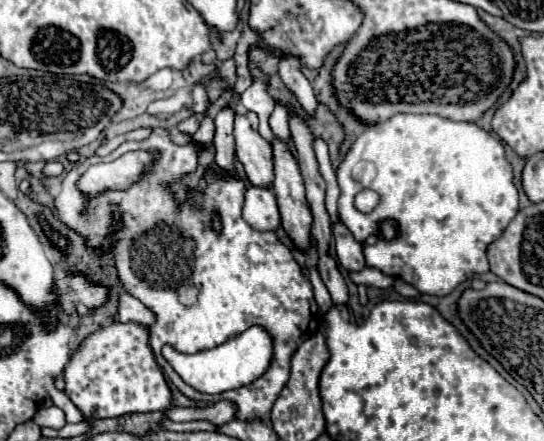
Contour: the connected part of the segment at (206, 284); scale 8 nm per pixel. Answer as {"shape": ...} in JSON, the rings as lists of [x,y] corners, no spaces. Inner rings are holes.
{"shape":[[[165,130],[153,132],[153,136],[143,142],[125,144],[137,144],[137,148],[155,148],[161,150],[163,156],[147,174],[147,178],[143,178],[137,186],[131,186],[123,192],[109,192],[93,200],[93,210],[85,212],[85,218],[81,218],[81,206],[85,206],[85,202],[79,200],[81,194],[77,194],[75,188],[77,174],[83,174],[95,162],[113,160],[115,156],[119,156],[121,148],[109,154],[109,158],[91,156],[75,164],[65,174],[61,194],[55,198],[55,208],[61,222],[81,234],[87,248],[95,246],[95,250],[99,252],[113,252],[115,268],[123,288],[155,314],[155,322],[147,326],[147,330],[157,364],[189,400],[229,400],[237,408],[235,420],[267,422],[271,406],[289,380],[293,352],[301,346],[301,342],[305,342],[319,330],[321,312],[313,298],[309,278],[303,276],[301,266],[295,262],[291,250],[283,242],[279,242],[275,232],[253,230],[243,220],[241,208],[247,186],[241,178],[227,176],[219,170],[207,170],[205,190],[191,190],[189,198],[183,204],[175,202],[173,194],[169,192],[169,184],[197,170],[201,152],[199,144],[189,142],[177,146],[169,140],[169,132]],[[215,212],[219,212],[221,216],[219,234],[211,226]],[[253,324],[263,326],[273,336],[273,364],[261,378],[251,382],[249,386],[225,394],[209,396],[195,392],[189,384],[177,378],[175,370],[161,354],[161,348],[165,344],[173,346],[179,352],[209,350],[219,346],[221,342],[227,342],[229,338],[235,338]]]}

